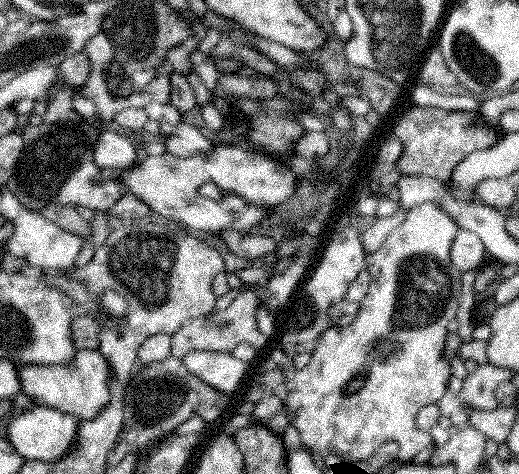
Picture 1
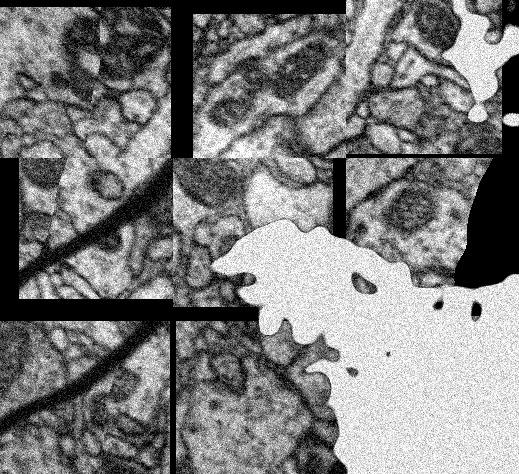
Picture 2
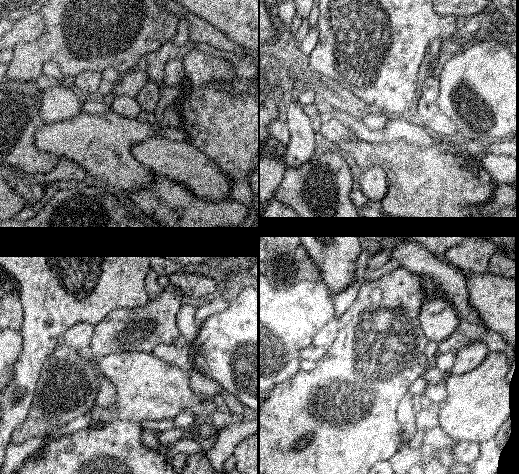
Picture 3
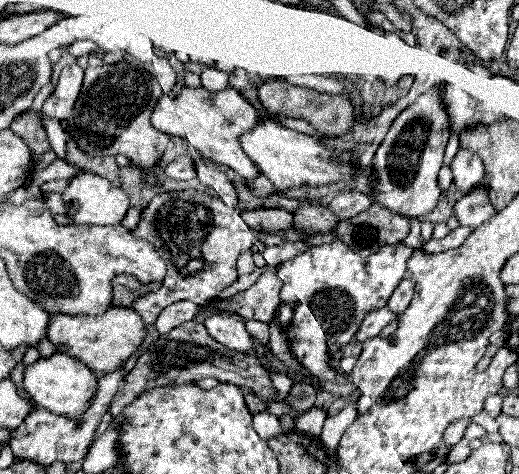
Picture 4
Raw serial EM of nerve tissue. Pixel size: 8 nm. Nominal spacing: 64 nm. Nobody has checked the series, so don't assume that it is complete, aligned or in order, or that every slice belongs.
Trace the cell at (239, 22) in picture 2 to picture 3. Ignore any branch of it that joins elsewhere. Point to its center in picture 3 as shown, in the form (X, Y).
(148, 99)

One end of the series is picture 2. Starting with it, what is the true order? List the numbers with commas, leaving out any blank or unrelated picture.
2, 4, 1, 3

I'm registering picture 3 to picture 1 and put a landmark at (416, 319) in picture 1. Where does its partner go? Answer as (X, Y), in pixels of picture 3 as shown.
(377, 374)

